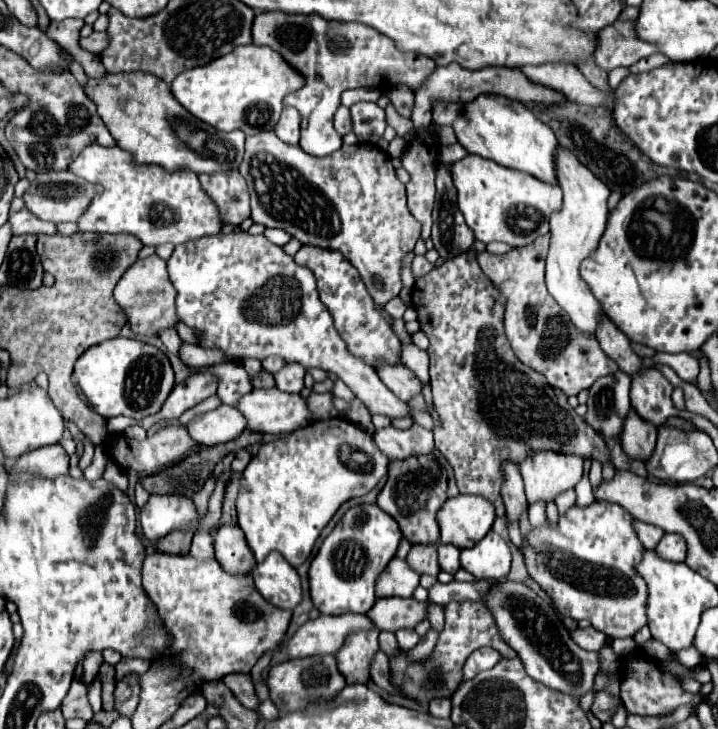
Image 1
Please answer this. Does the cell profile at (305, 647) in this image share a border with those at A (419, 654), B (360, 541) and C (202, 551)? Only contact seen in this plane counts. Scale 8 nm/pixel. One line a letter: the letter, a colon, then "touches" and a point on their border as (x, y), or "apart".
A: apart
B: touches (344, 613)
C: apart

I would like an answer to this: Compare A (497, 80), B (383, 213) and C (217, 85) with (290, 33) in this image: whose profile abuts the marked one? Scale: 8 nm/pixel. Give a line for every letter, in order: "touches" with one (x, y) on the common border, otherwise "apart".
A: touches (425, 79)
B: touches (317, 155)
C: touches (288, 63)

